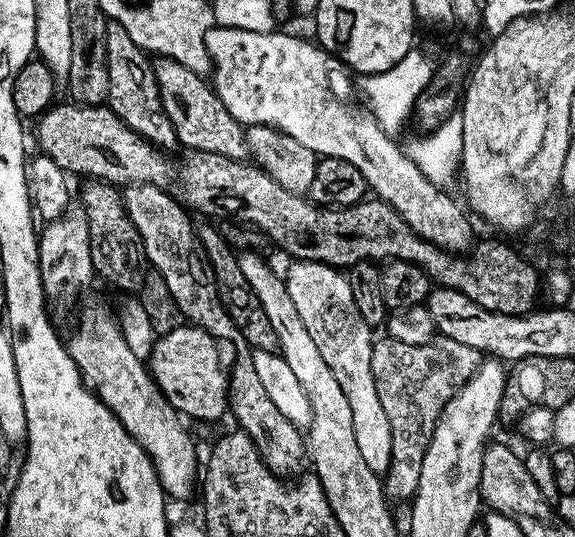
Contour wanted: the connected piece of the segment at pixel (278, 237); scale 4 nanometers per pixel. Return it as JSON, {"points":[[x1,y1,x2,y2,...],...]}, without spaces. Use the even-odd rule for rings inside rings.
{"points":[[56,103,38,117,39,149,42,155,48,156,57,166,63,168,67,174,80,172,83,178,106,180,108,184,126,186,128,184,152,184,158,188,170,189,171,175,175,172,175,180,179,183,178,195,188,209,200,208,204,217,224,216,224,221,238,222,258,230,268,241,271,240,283,252,288,252,295,260,312,260,318,264,330,264,332,268,347,270,357,263,367,261,386,262,388,260,404,260,413,262,441,288,452,288,465,294,477,306,490,312,500,312,506,316,525,316,536,307,535,299,541,296,541,272,530,264,530,259,518,256,507,244,498,244,495,240,487,240,484,244,476,243,469,254,456,254,448,252,446,248,439,248,421,238,389,206,384,200,378,198,364,198,358,204,351,204,347,208,336,208,322,204,312,204,307,196,289,194,285,186,277,186,273,178,269,178,263,169,251,162,225,158,223,154,209,154,208,152,188,151,187,156,179,160,174,168,166,151,156,148,143,136,137,135,126,122,117,118,113,109,94,104]]}

